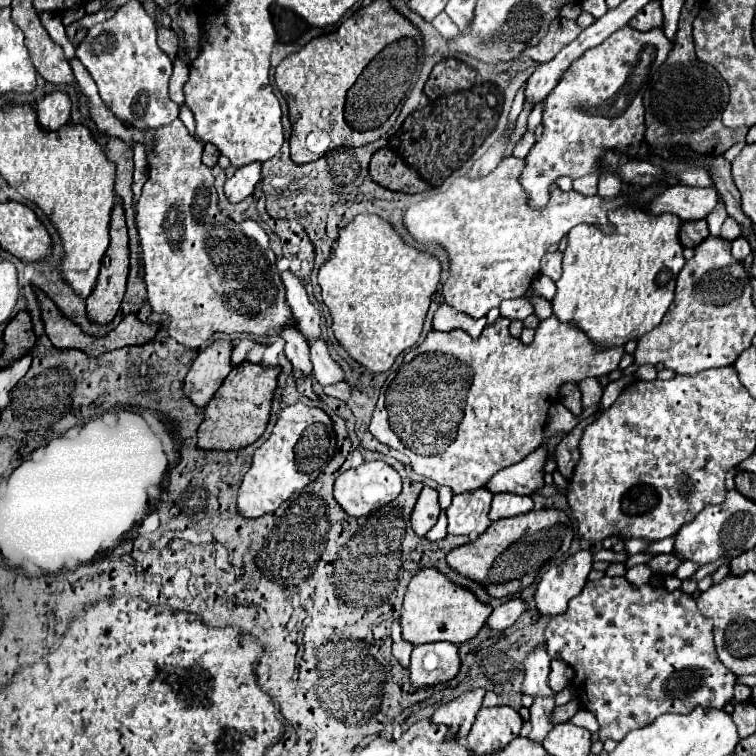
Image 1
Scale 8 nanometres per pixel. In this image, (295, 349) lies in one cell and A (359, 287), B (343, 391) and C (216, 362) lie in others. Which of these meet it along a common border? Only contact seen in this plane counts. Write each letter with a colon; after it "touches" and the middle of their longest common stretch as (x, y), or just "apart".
A: apart
B: apart
C: apart

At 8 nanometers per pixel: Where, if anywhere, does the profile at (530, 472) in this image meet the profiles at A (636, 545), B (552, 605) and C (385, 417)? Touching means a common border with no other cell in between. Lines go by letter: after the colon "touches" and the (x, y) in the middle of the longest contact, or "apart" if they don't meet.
A: apart
B: apart
C: touches (512, 464)

